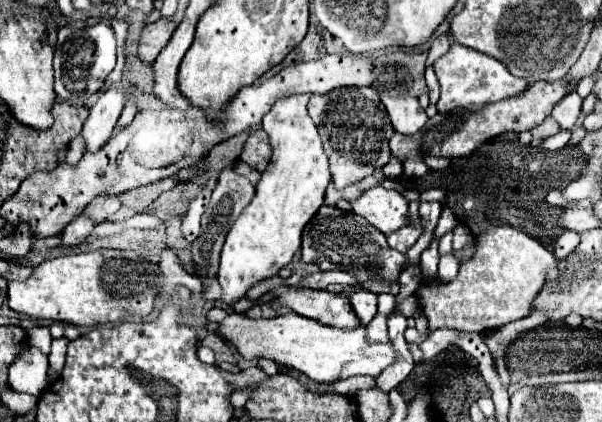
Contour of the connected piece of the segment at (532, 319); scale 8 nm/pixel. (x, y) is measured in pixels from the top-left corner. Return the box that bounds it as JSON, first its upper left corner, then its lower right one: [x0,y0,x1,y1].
[480,311,547,383]

